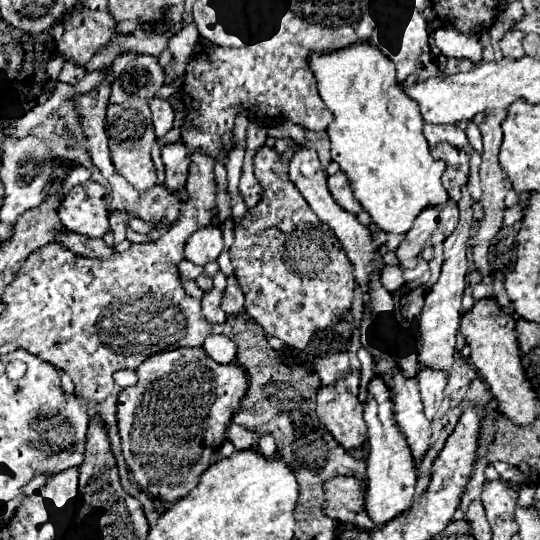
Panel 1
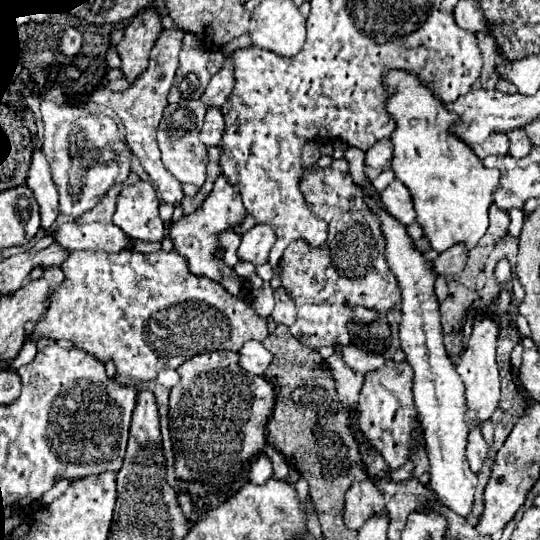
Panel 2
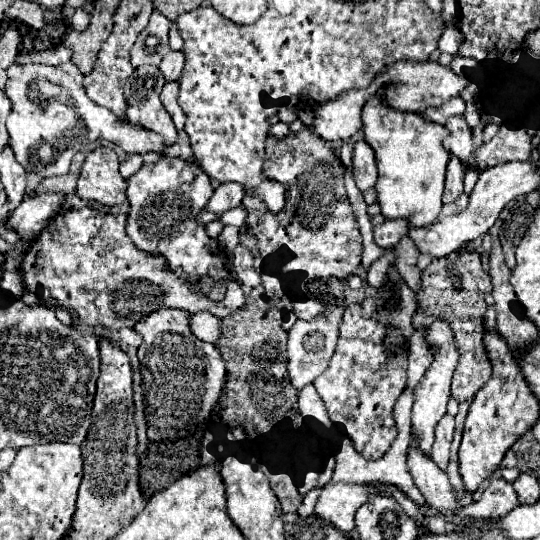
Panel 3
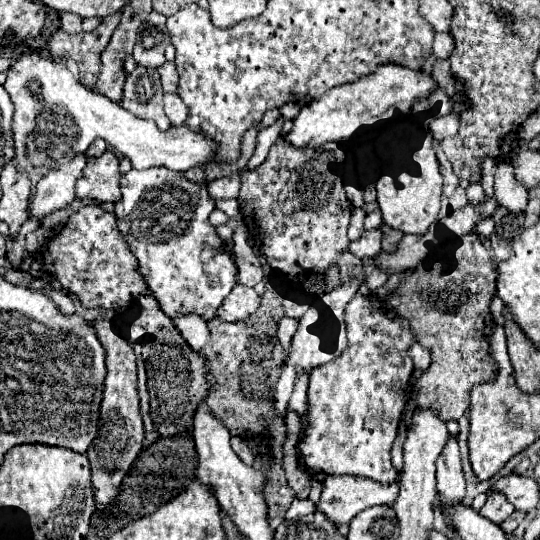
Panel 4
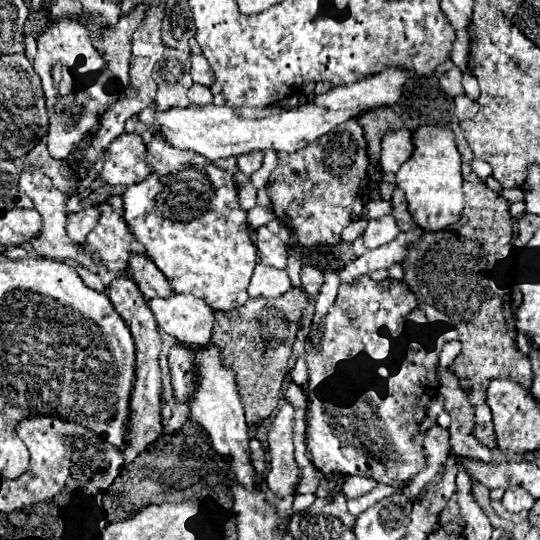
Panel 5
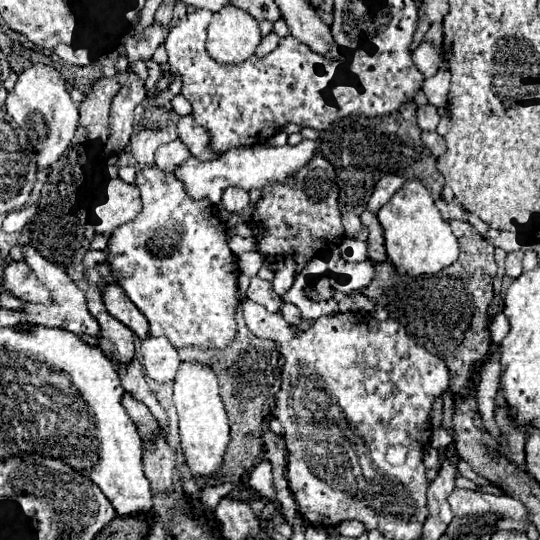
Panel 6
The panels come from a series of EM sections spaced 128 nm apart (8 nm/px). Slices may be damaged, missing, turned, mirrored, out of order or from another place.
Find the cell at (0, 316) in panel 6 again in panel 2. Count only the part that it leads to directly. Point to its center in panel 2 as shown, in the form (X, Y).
(40, 179)

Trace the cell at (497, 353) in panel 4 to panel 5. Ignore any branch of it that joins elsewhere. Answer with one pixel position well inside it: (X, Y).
(520, 426)

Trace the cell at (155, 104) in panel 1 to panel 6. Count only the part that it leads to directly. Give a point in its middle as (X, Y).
(169, 157)

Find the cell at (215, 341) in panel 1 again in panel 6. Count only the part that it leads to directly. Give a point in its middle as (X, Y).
(161, 360)

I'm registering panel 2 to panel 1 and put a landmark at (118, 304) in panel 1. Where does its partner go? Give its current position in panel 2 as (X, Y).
(166, 306)

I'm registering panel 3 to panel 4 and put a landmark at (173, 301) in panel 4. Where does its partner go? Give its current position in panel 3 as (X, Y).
(173, 301)

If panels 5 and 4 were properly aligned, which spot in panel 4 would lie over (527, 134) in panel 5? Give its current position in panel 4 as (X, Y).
(503, 146)

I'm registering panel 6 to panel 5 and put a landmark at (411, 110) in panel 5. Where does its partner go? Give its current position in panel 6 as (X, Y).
(392, 150)

